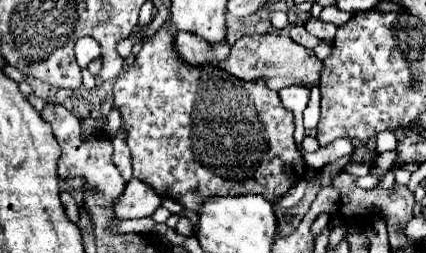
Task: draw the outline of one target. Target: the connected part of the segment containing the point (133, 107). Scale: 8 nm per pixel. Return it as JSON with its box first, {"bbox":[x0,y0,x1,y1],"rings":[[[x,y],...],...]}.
{"bbox":[114,29,306,213],"rings":[[[160,29],[150,37],[142,37],[142,49],[136,55],[134,65],[126,71],[120,73],[116,83],[114,83],[114,109],[120,111],[122,115],[122,129],[126,131],[126,143],[132,153],[132,167],[134,167],[134,177],[150,185],[160,197],[170,197],[182,203],[186,209],[198,213],[200,205],[208,197],[218,197],[218,195],[264,195],[266,201],[276,203],[286,195],[290,187],[294,187],[300,179],[304,179],[306,173],[306,163],[296,147],[294,141],[294,117],[292,111],[284,109],[280,97],[276,91],[268,89],[264,81],[240,81],[238,77],[232,77],[230,73],[222,71],[220,67],[214,65],[188,65],[182,61],[182,57],[174,49],[174,35],[168,29]]]}

